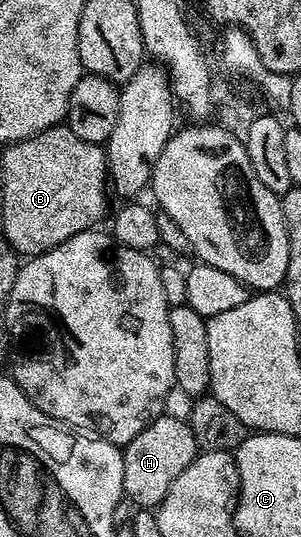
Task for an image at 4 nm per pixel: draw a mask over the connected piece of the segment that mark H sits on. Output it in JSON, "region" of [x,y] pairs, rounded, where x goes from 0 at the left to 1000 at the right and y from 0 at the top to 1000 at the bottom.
{"region":[[[535,773],[512,780],[432,825],[409,831],[412,860],[405,862],[405,899],[412,926],[439,931],[452,944],[518,944],[565,914],[578,892],[631,870],[651,851],[658,831],[645,803],[621,782],[598,777]]]}

